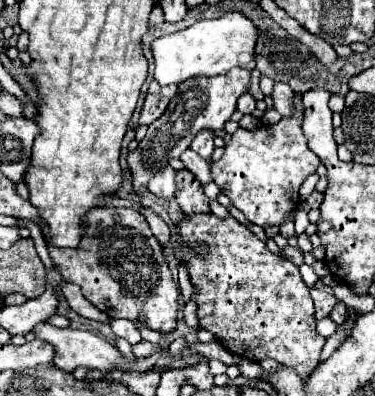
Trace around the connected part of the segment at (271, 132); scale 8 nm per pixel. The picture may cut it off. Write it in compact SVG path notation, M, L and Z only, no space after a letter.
M301 95L293 99L295 115L283 117L277 125L261 125L255 131L237 129L231 141L225 145L225 153L219 161L211 163L211 175L221 193L255 225L269 227L279 225L287 211L293 211L299 203L299 187L307 175L319 167L319 157L309 151L305 135L301 131L303 107Z

